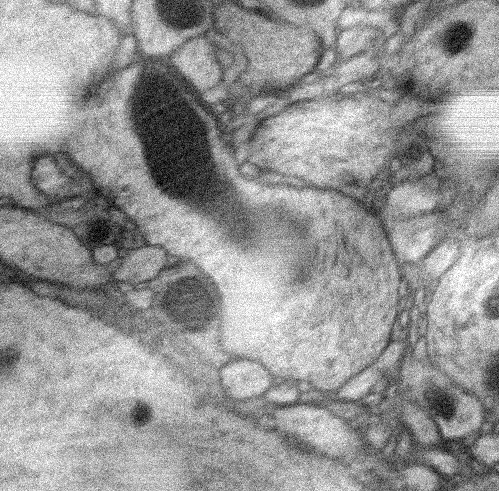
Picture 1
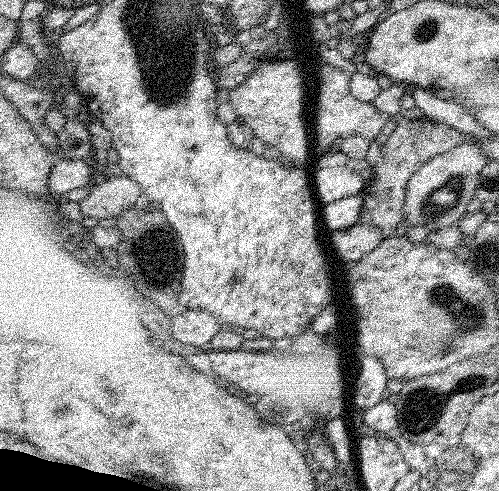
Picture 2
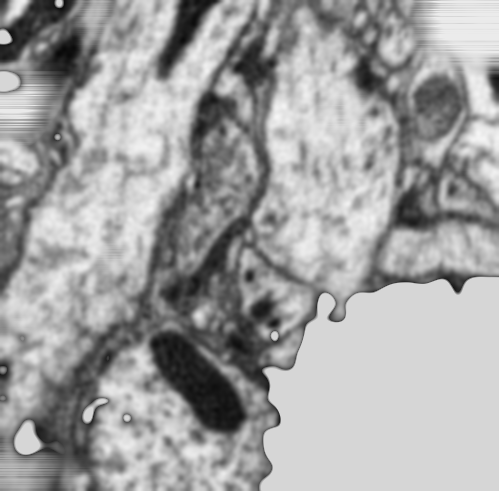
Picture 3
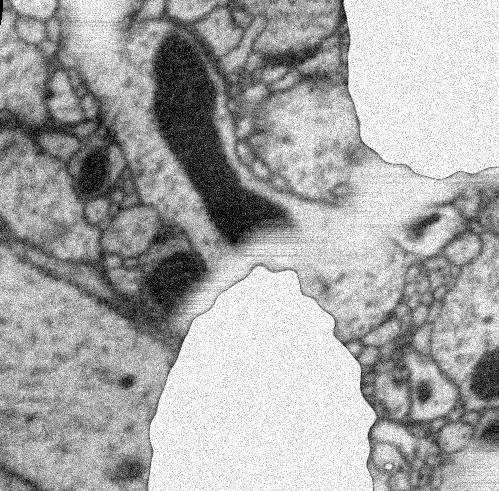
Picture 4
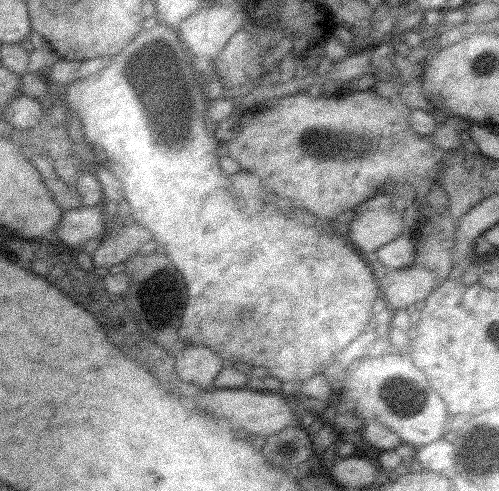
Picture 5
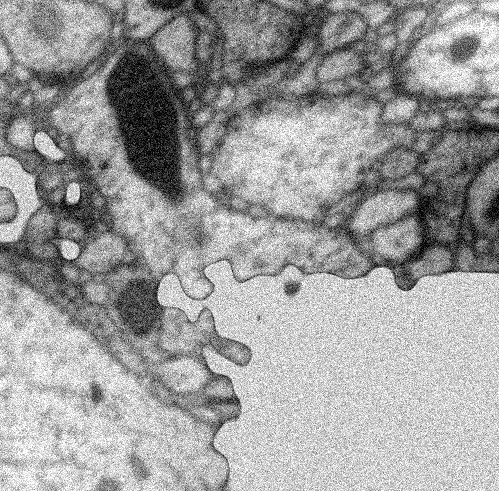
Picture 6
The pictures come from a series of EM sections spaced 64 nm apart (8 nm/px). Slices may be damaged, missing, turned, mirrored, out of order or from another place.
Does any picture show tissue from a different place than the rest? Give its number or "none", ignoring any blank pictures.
3

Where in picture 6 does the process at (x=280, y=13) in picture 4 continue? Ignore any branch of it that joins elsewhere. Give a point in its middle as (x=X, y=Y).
(x=253, y=30)

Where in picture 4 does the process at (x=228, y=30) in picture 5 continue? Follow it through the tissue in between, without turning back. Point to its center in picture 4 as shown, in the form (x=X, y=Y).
(x=220, y=33)

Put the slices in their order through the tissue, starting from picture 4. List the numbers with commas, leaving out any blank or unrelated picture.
4, 1, 6, 2, 5

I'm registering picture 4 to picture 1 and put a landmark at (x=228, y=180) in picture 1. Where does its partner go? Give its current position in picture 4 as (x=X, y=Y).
(x=222, y=153)

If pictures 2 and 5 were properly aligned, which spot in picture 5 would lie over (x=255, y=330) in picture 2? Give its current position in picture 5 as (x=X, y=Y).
(x=263, y=369)

